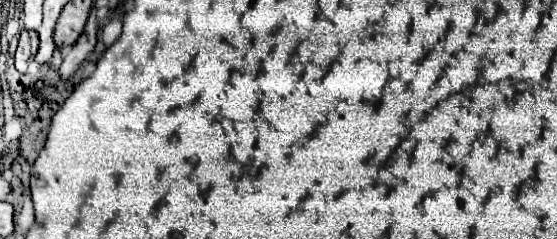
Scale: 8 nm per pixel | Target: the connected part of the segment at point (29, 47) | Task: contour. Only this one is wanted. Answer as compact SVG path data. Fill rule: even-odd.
M24 30L20 34L20 44L18 44L18 50L16 50L16 70L26 74L30 64L36 58L36 52L38 52L38 34Z

